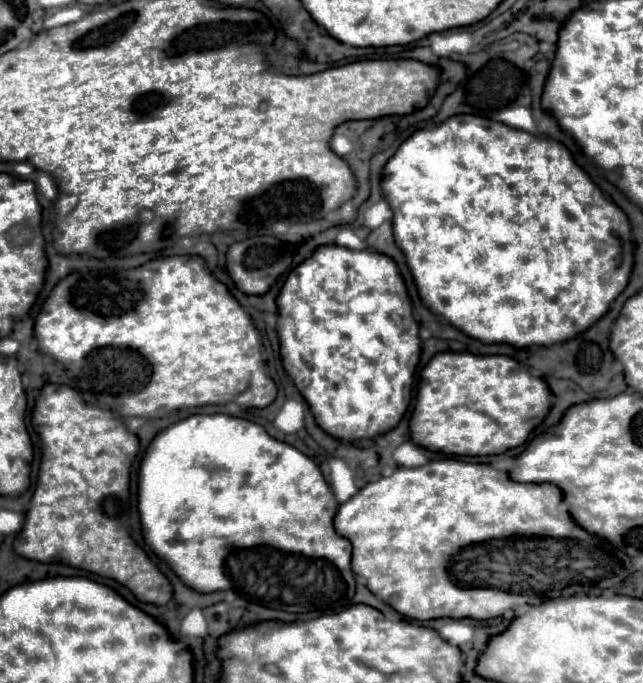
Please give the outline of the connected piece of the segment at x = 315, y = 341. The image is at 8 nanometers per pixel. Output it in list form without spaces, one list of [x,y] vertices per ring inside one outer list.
[[[336,244],[318,246],[310,258],[288,274],[276,306],[282,366],[308,402],[316,424],[346,442],[392,430],[410,404],[410,384],[420,354],[412,304],[394,260],[374,250],[348,250]]]

